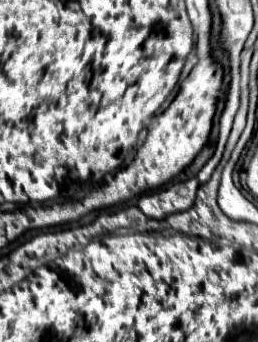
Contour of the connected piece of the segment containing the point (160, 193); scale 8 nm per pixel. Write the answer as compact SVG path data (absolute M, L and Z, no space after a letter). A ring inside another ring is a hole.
M223 128L223 134L219 136L217 140L217 148L215 148L215 154L209 158L209 162L199 170L199 174L187 182L175 182L171 186L167 186L165 190L157 190L157 192L151 192L151 194L143 194L139 196L137 200L137 206L149 216L149 218L165 218L169 214L175 214L175 212L183 212L183 210L189 210L193 206L193 200L195 200L195 192L201 184L205 184L215 166L219 164L221 156L223 156L223 150L225 150L225 144L227 144L227 138L231 128Z

